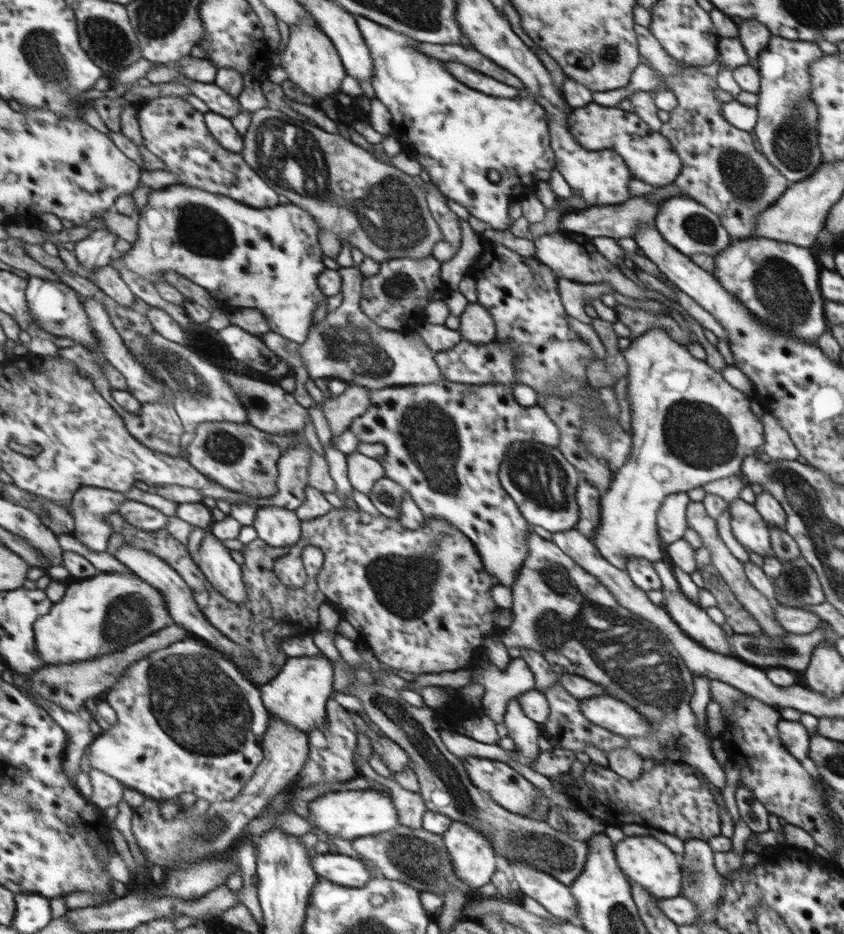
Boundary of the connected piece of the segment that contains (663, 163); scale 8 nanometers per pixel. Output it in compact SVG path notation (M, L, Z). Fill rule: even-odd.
M593 101L583 108L575 109L569 116L573 136L590 151L618 152L629 166L634 178L652 186L666 186L674 183L682 161L672 149L670 139L660 132L650 129L636 114L620 110L618 107L602 107Z

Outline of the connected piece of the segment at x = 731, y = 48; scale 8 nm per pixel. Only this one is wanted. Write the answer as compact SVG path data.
M722 37L720 44L718 44L716 62L712 62L712 64L708 66L697 66L697 68L701 68L702 73L716 78L716 75L718 75L723 68L729 68L733 71L734 68L738 66L750 64L750 57L746 54L745 48L742 46L739 37Z

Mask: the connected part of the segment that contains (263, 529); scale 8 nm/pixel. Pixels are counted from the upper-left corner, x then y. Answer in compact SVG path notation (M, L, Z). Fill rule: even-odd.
M279 506L261 507L253 524L270 546L296 546L303 537L303 520L296 510Z

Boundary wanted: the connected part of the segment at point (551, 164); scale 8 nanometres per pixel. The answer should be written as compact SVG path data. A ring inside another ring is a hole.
M357 16L357 19L373 60L374 72L370 82L376 92L374 98L390 111L394 129L405 151L428 172L431 181L444 196L464 206L471 216L484 222L487 228L510 230L510 220L506 220L510 196L532 191L538 182L534 175L536 170L556 168L556 154L550 148L549 125L544 120L544 110L534 100L494 98L470 90L444 68L442 60L421 52L417 48L418 40L412 36L406 36L388 25L378 24L369 17ZM488 170L497 170L501 174L498 183L488 178Z

